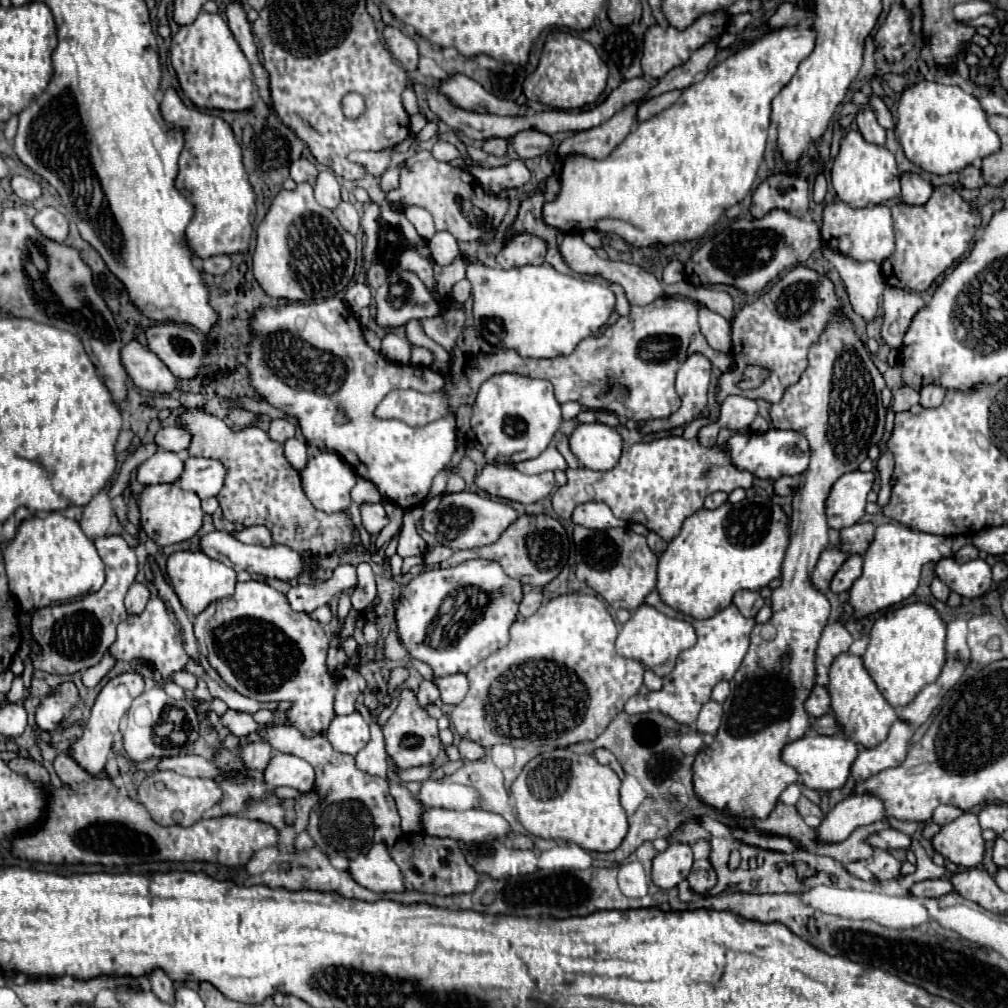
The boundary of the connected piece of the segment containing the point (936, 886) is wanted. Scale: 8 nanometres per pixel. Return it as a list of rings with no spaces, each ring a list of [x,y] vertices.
[[[947,877],[933,879],[933,881],[923,881],[921,883],[923,897],[941,897],[941,895],[945,895],[949,891],[953,891],[953,887],[951,887],[951,881]]]

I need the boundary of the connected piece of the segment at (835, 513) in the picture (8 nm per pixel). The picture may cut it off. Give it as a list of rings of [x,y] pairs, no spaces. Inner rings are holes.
[[[851,471],[835,481],[825,501],[825,515],[829,527],[843,529],[859,523],[859,519],[865,515],[867,493],[873,487],[873,479],[873,471]]]

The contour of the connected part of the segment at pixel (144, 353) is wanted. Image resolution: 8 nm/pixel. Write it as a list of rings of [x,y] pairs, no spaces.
[[[137,339],[121,349],[121,363],[139,389],[171,393],[177,387],[177,379],[171,375],[167,365]]]

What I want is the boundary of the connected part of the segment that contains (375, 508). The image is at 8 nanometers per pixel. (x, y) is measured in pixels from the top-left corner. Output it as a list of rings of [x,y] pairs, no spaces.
[[[361,503],[361,523],[367,529],[367,533],[377,535],[385,525],[387,525],[387,515],[381,503]]]

